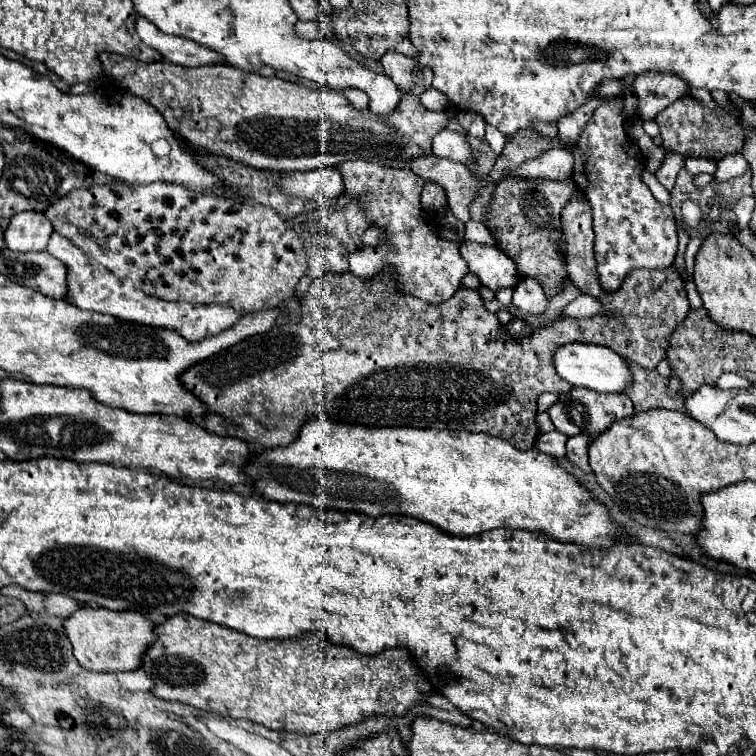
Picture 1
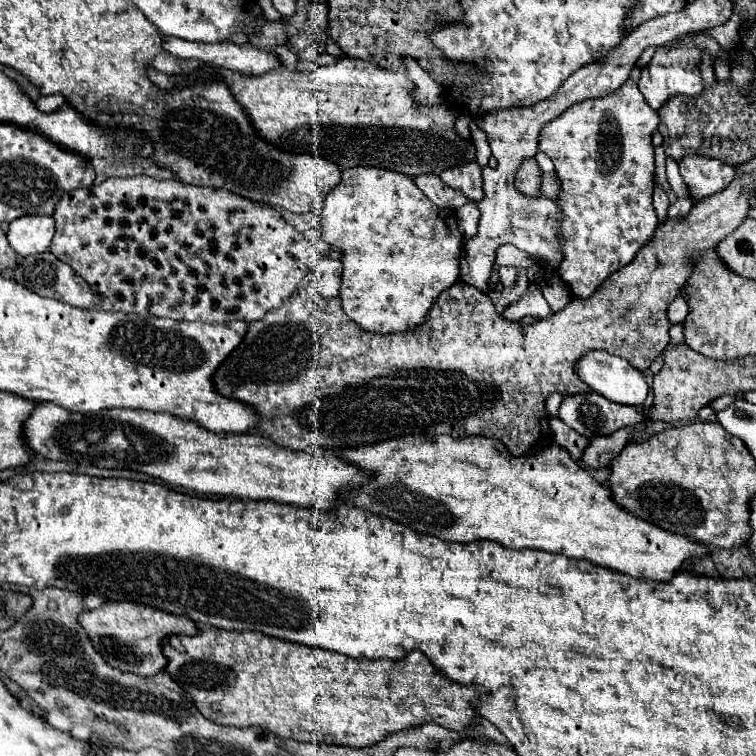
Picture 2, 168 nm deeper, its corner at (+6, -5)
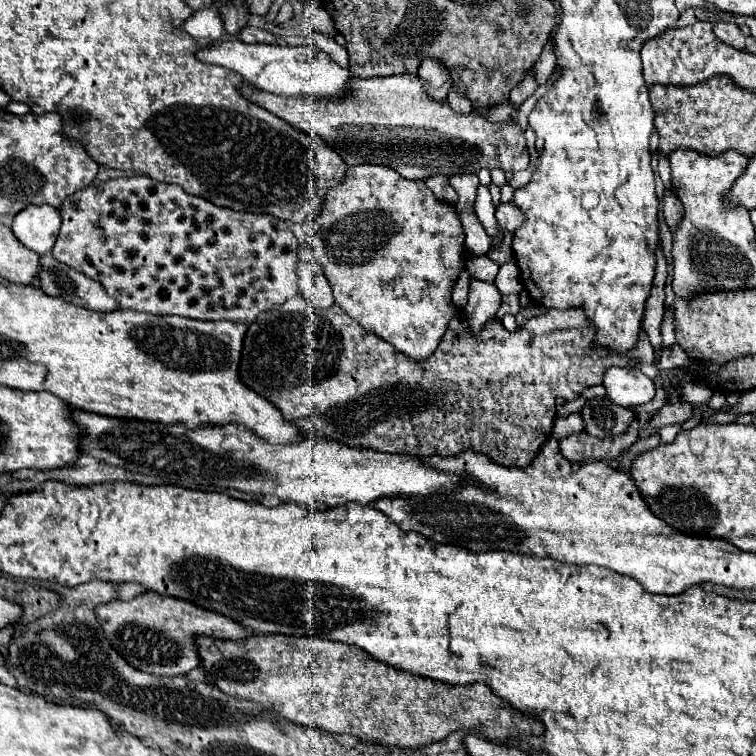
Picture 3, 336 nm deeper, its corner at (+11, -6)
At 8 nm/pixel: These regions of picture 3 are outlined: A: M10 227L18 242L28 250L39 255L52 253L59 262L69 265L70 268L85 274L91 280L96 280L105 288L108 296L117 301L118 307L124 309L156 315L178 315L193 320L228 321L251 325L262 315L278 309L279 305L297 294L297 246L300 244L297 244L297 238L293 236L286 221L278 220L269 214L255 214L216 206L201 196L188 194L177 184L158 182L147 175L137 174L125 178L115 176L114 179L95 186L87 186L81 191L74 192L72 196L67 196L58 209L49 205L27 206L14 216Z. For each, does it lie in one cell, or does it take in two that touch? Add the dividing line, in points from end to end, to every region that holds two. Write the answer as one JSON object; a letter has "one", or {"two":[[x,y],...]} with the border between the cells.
{"A":{"two":[[58,208],[60,225],[50,252]]}}

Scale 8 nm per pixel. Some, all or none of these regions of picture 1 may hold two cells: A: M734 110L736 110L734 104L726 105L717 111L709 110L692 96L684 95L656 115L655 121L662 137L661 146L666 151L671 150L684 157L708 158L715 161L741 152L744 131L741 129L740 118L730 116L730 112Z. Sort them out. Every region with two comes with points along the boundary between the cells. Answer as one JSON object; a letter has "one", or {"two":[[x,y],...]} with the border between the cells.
{"A":"one"}

